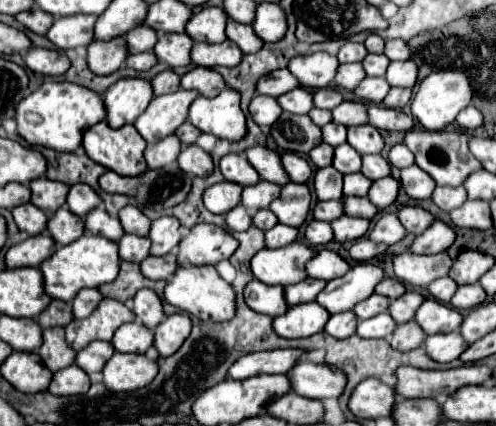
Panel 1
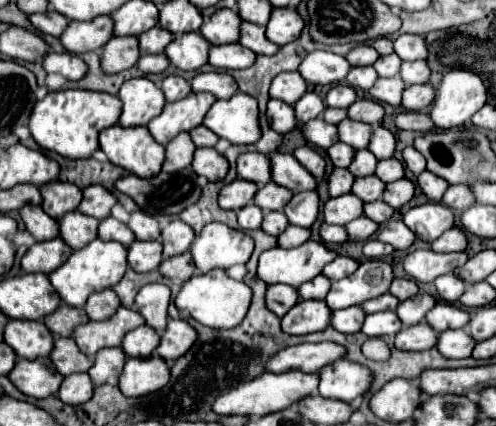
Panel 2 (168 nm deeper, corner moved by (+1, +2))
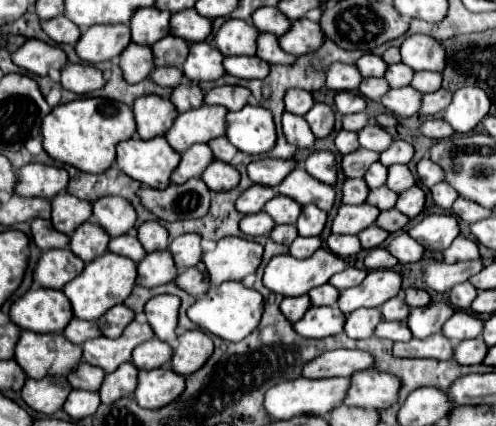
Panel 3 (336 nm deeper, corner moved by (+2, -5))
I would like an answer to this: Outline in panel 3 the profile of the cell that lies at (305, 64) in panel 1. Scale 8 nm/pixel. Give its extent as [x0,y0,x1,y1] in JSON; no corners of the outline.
[325,63,361,91]

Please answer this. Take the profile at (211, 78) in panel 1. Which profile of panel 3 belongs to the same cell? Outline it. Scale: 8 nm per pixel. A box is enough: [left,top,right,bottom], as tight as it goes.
[205,85,251,111]

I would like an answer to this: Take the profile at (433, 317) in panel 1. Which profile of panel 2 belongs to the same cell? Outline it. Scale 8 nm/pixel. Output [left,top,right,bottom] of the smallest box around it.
[426,302,470,332]

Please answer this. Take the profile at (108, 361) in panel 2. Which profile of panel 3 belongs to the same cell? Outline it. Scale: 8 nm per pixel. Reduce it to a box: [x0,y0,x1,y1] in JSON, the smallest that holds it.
[99,363,137,403]

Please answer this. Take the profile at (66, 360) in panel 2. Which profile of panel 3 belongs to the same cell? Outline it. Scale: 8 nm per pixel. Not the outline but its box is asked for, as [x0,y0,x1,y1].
[67,361,105,391]

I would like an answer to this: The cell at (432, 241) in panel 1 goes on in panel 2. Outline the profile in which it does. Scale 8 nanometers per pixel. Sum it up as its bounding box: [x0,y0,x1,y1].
[432,228,468,252]

